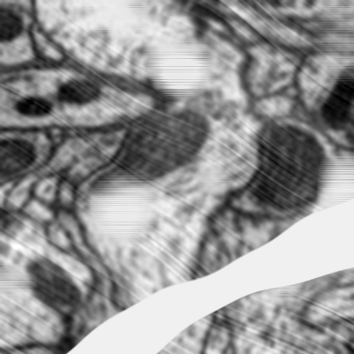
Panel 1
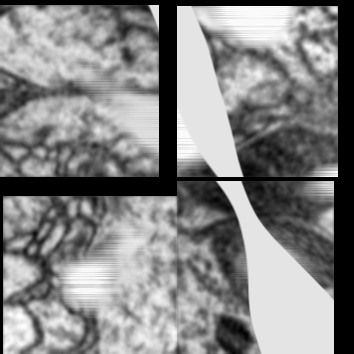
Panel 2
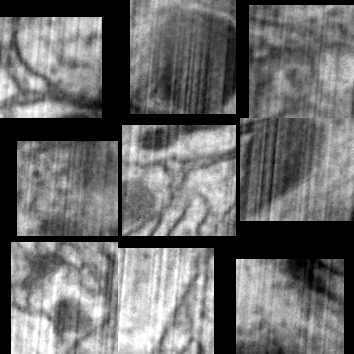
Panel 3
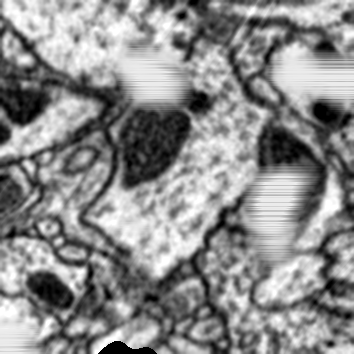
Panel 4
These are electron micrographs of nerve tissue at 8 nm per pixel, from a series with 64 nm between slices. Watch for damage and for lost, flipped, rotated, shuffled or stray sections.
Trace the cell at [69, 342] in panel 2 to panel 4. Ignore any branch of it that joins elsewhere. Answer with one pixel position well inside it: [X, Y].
[26, 265]

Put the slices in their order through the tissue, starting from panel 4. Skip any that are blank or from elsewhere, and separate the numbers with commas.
4, 1, 3, 2

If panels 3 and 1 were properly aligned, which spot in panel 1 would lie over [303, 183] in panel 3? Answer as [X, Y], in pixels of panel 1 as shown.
[171, 172]

